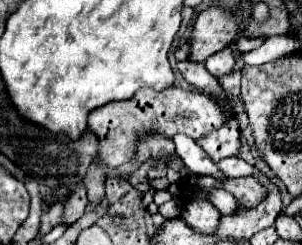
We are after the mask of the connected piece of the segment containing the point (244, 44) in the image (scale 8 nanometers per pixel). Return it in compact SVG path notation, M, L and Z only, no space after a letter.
M240 35L238 39L234 39L234 47L236 47L236 51L244 53L244 51L252 51L252 49L260 47L262 41L264 41L264 37L260 37L260 39L246 39L246 37Z

